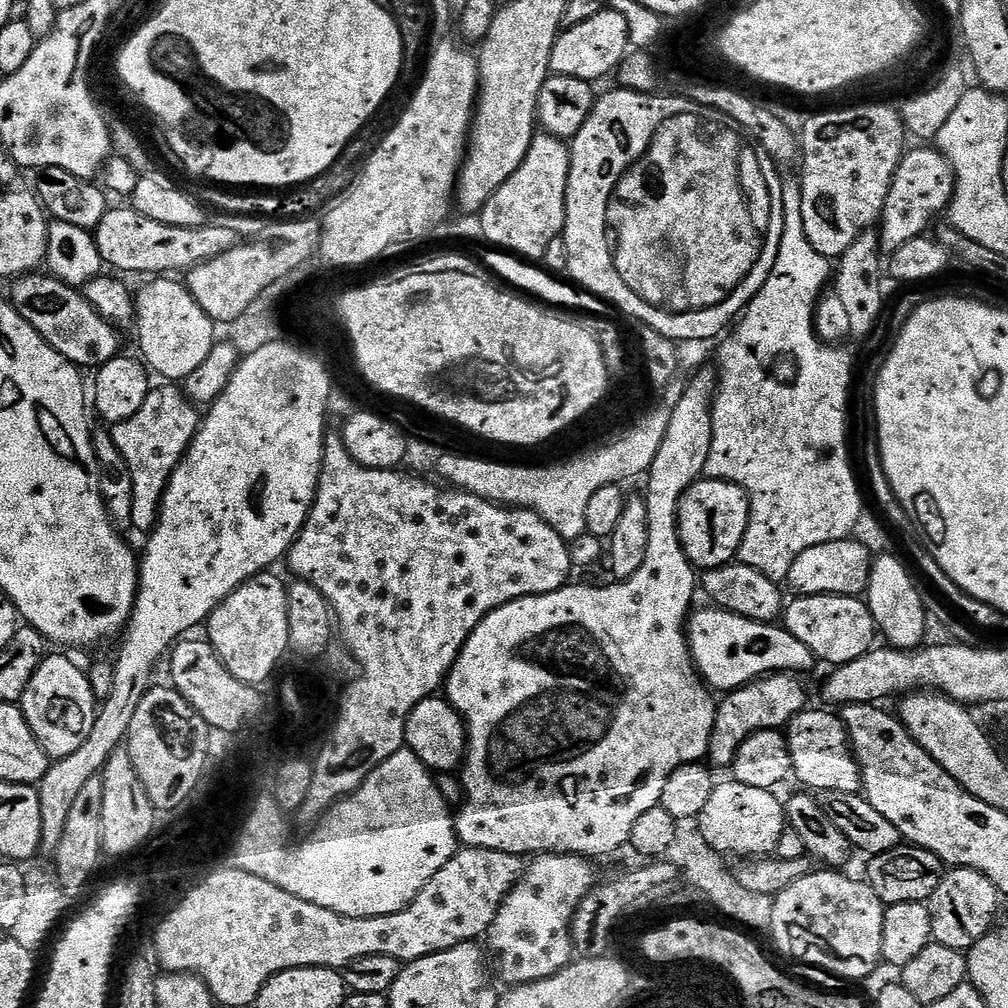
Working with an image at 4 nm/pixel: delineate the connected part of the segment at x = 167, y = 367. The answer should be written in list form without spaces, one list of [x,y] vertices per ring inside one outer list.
[[[156,278],[134,296],[134,324],[143,363],[164,380],[187,380],[210,354],[214,322],[200,309],[197,299],[172,278]]]

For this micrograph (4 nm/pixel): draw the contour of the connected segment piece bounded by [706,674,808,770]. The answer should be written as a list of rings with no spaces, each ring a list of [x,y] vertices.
[[[773,674],[754,680],[751,684],[746,684],[743,688],[737,688],[734,692],[727,693],[716,705],[716,721],[712,727],[712,737],[708,743],[707,763],[713,769],[731,769],[742,742],[746,742],[759,732],[779,729],[785,723],[786,716],[776,712],[780,708],[779,688],[792,688],[791,711],[793,713],[805,711],[807,704],[804,703],[807,702],[808,696],[804,693],[804,684],[800,680],[803,679],[792,674]]]

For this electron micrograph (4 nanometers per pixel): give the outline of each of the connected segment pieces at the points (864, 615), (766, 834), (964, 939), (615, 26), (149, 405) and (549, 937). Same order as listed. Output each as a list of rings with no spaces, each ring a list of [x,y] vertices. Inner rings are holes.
[[[800,596],[796,601],[789,603],[782,613],[783,627],[788,629],[802,646],[812,651],[817,661],[828,663],[828,666],[839,666],[854,662],[856,658],[862,658],[867,652],[872,651],[878,640],[876,620],[867,603],[860,596]]]
[[[734,778],[729,784],[717,783],[710,802],[698,817],[701,834],[717,854],[729,852],[740,858],[768,858],[778,846],[778,838],[786,830],[786,808],[775,791],[754,786],[742,786]]]
[[[969,868],[947,871],[928,901],[933,941],[950,949],[968,951],[991,931],[998,902],[1000,902],[999,892],[981,872]]]
[[[602,10],[594,18],[579,21],[561,33],[551,52],[549,71],[555,76],[595,83],[625,61],[630,48],[628,34],[629,27],[622,15]]]
[[[156,390],[149,391],[138,414],[123,424],[115,425],[114,439],[120,459],[126,465],[132,482],[132,528],[147,533],[156,523],[160,498],[176,463],[181,460],[192,443],[198,427],[197,409],[183,395],[163,396]]]
[[[540,854],[531,863],[525,867],[520,881],[508,892],[508,896],[502,902],[498,914],[486,933],[487,955],[489,957],[492,955],[492,964],[496,967],[497,974],[508,983],[508,986],[523,986],[548,980],[573,963],[574,949],[570,935],[572,918],[578,906],[598,884],[596,872],[592,869],[593,861],[583,856]]]

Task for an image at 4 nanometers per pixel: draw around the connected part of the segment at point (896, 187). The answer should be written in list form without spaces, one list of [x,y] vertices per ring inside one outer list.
[[[909,149],[896,168],[887,205],[880,219],[882,228],[878,230],[878,235],[881,255],[891,257],[904,244],[921,237],[925,233],[925,226],[938,214],[949,209],[955,191],[956,176],[953,168],[938,150]]]

